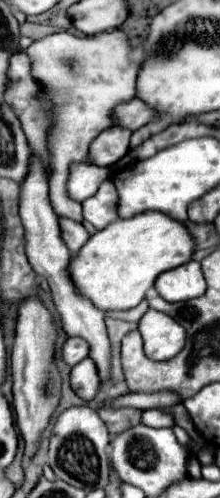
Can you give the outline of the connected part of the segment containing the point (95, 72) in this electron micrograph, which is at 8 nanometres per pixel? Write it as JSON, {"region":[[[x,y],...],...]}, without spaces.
{"region":[[[106,31],[94,37],[76,37],[70,33],[54,33],[34,41],[26,53],[32,57],[32,73],[54,99],[56,115],[50,131],[50,201],[58,217],[82,221],[82,205],[68,197],[66,181],[72,163],[90,163],[90,143],[114,125],[114,109],[136,97],[136,77],[146,51],[132,53],[133,47],[124,31]]]}

